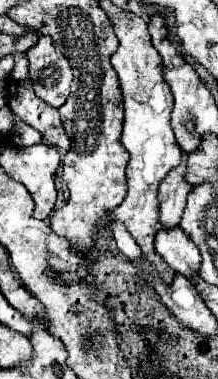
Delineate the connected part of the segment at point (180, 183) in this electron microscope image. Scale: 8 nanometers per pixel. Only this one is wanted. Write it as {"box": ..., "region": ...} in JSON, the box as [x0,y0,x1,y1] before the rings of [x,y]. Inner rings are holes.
{"box":[158,154,192,230],"region":[[[186,154],[182,156],[182,164],[176,166],[166,174],[166,178],[160,182],[158,188],[158,230],[170,230],[176,228],[184,206],[186,206],[186,196],[192,190],[192,186],[184,180],[184,168],[186,168]]]}

